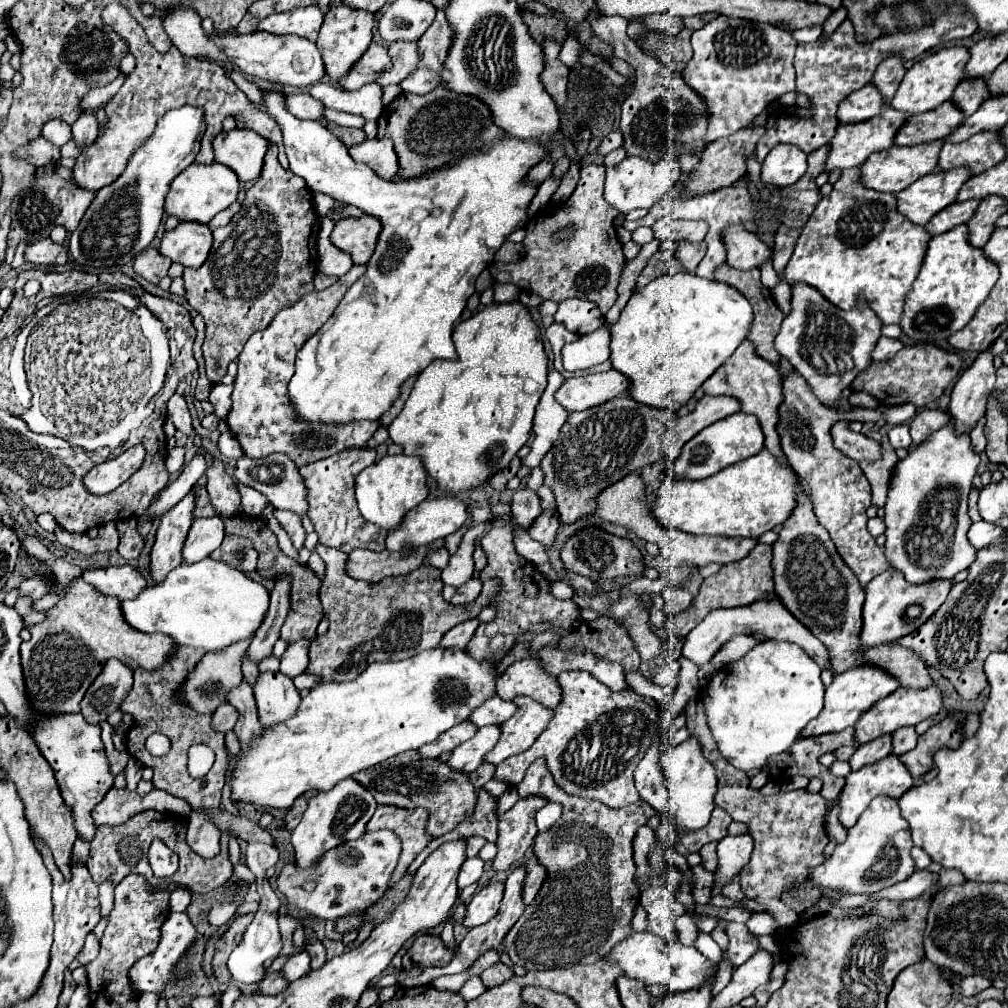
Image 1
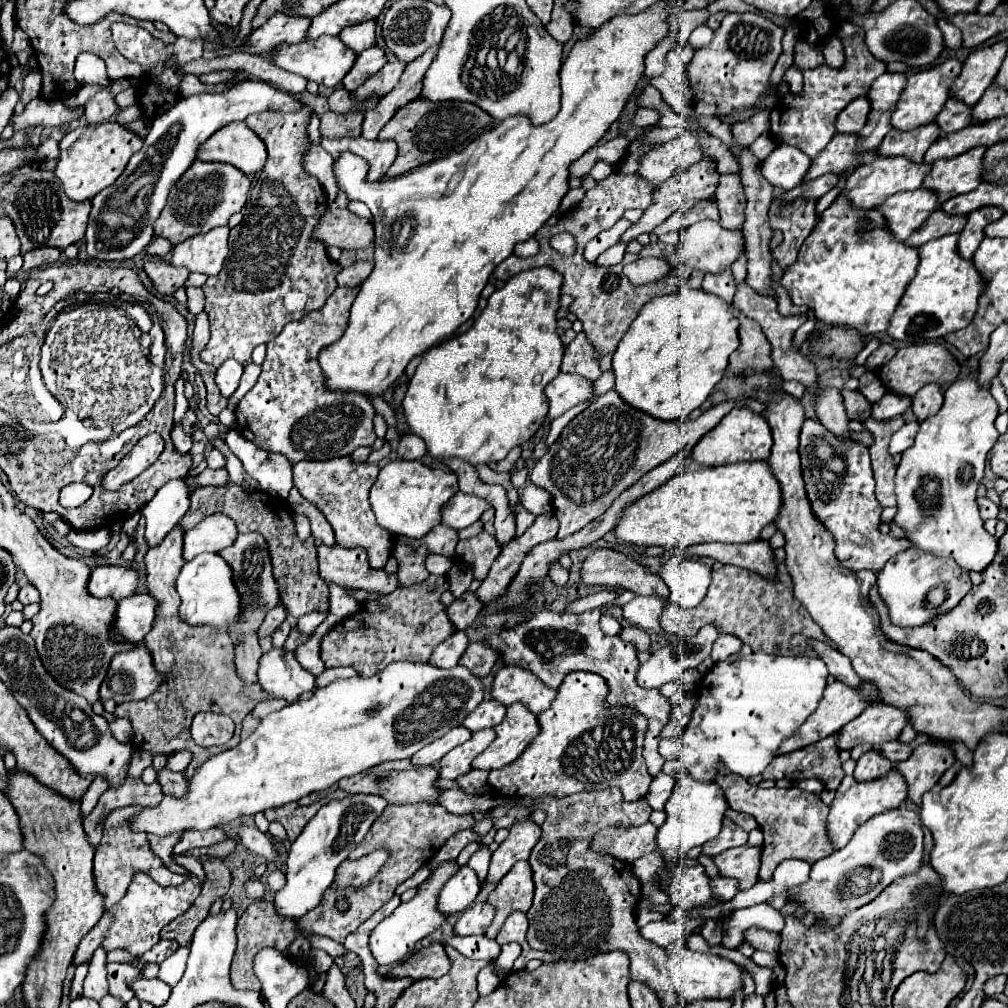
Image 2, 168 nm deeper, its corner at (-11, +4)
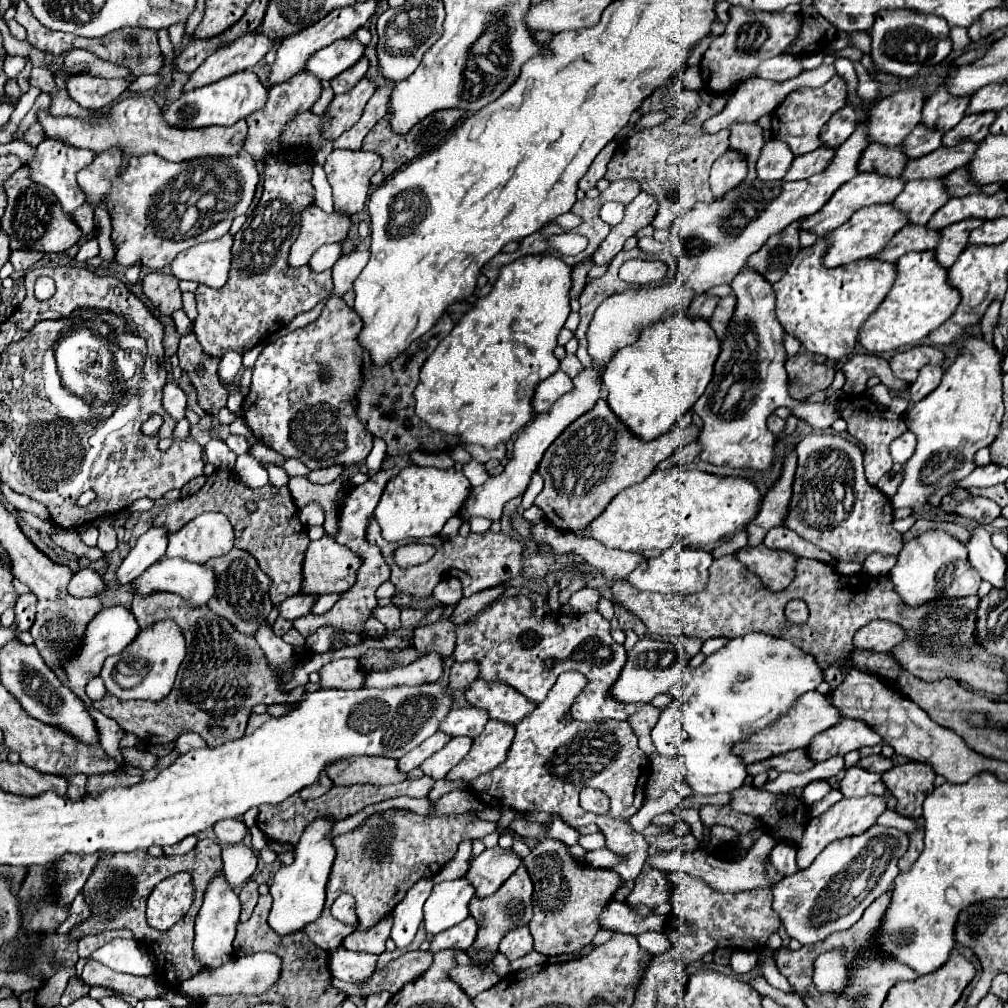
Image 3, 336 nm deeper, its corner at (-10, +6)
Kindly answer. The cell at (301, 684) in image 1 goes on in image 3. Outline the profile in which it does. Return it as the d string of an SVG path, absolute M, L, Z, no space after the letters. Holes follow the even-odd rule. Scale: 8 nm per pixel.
M428 653L426 657L420 657L418 661L388 669L388 671L370 671L364 673L364 685L366 687L390 687L390 685L420 685L428 681L438 681L444 671L444 661L438 657L438 653Z

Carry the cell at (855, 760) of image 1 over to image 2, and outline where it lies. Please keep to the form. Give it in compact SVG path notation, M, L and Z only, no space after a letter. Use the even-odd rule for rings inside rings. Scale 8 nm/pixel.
M869 751L869 753L865 753L857 761L857 767L855 767L853 777L857 781L873 781L873 779L879 779L879 777L887 775L891 771L891 767L893 765L887 759L883 759L877 751Z

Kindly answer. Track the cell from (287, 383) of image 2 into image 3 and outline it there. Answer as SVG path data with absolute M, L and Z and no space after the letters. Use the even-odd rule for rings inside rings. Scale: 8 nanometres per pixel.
M332 295L332 297L328 297L328 301L326 301L326 305L324 305L324 309L322 309L322 313L320 313L320 317L318 317L316 321L312 321L312 323L308 323L308 325L304 325L304 327L292 331L292 333L288 333L286 337L280 337L278 341L266 345L266 347L262 349L262 353L260 353L256 365L254 365L250 393L246 395L246 399L244 399L244 403L242 403L242 413L244 413L244 417L246 417L244 421L246 421L246 425L250 427L252 435L254 435L260 443L264 443L266 447L278 451L278 453L280 453L282 457L286 457L286 459L288 459L288 457L300 459L300 461L302 461L306 467L310 467L310 469L324 469L324 467L330 467L330 465L336 465L336 463L342 463L342 465L350 467L350 465L356 465L356 463L360 463L360 461L366 459L366 455L368 455L370 449L372 449L372 433L358 421L358 415L356 415L358 393L360 393L362 383L364 383L364 381L362 381L362 349L360 349L360 345L356 343L356 335L358 335L360 329L362 329L360 317L346 305L346 301L344 301L342 297L334 297L334 295Z

